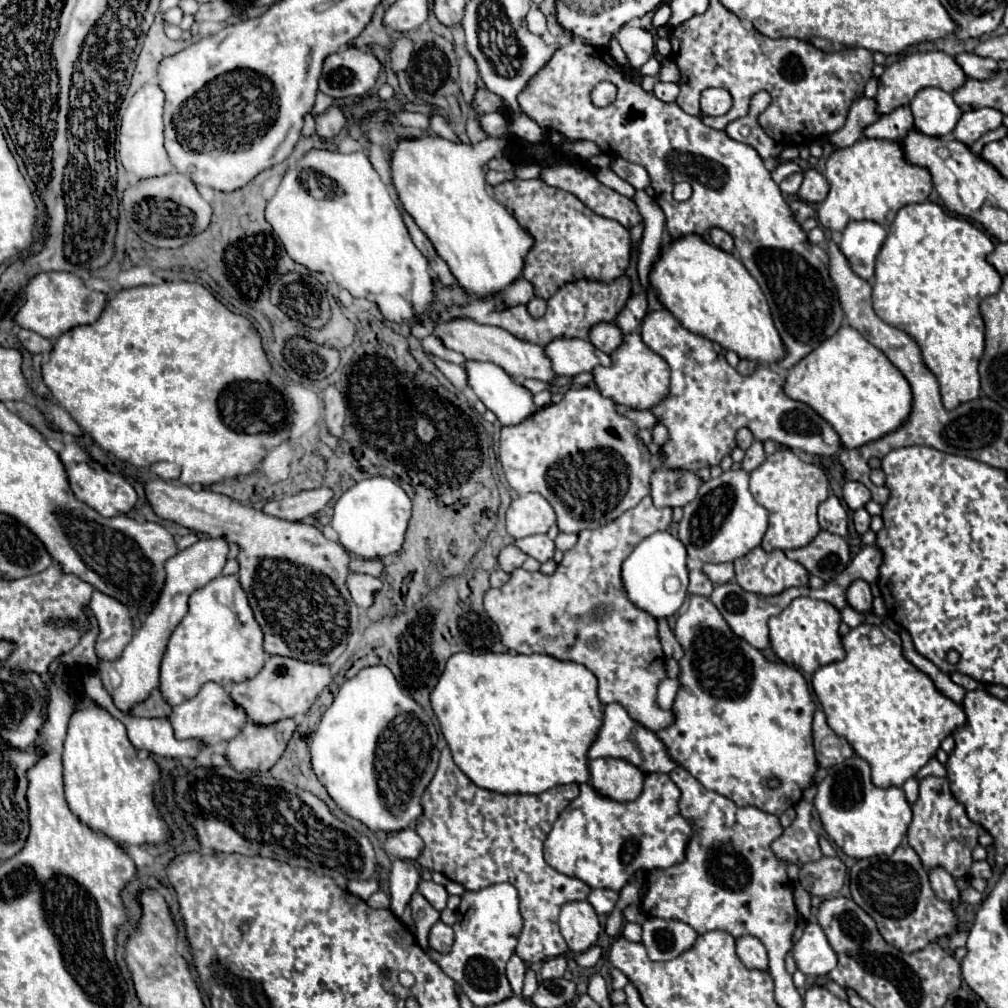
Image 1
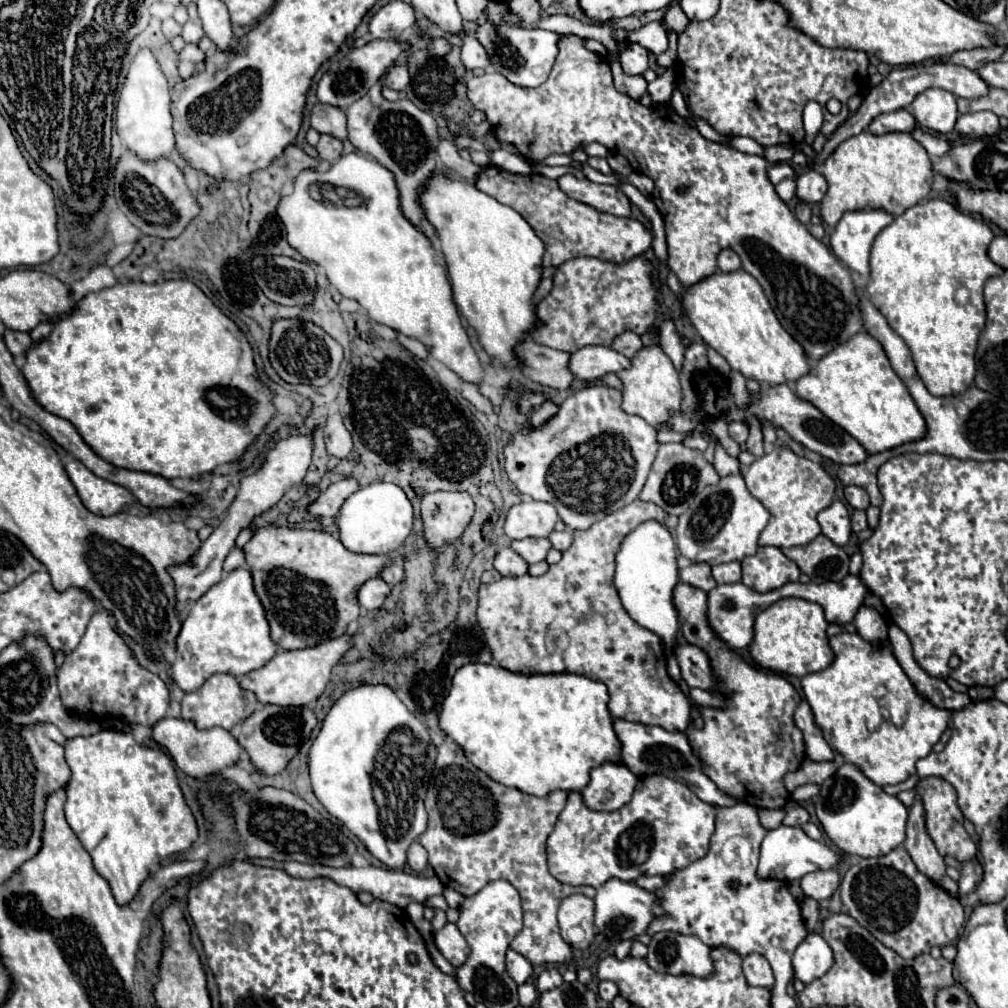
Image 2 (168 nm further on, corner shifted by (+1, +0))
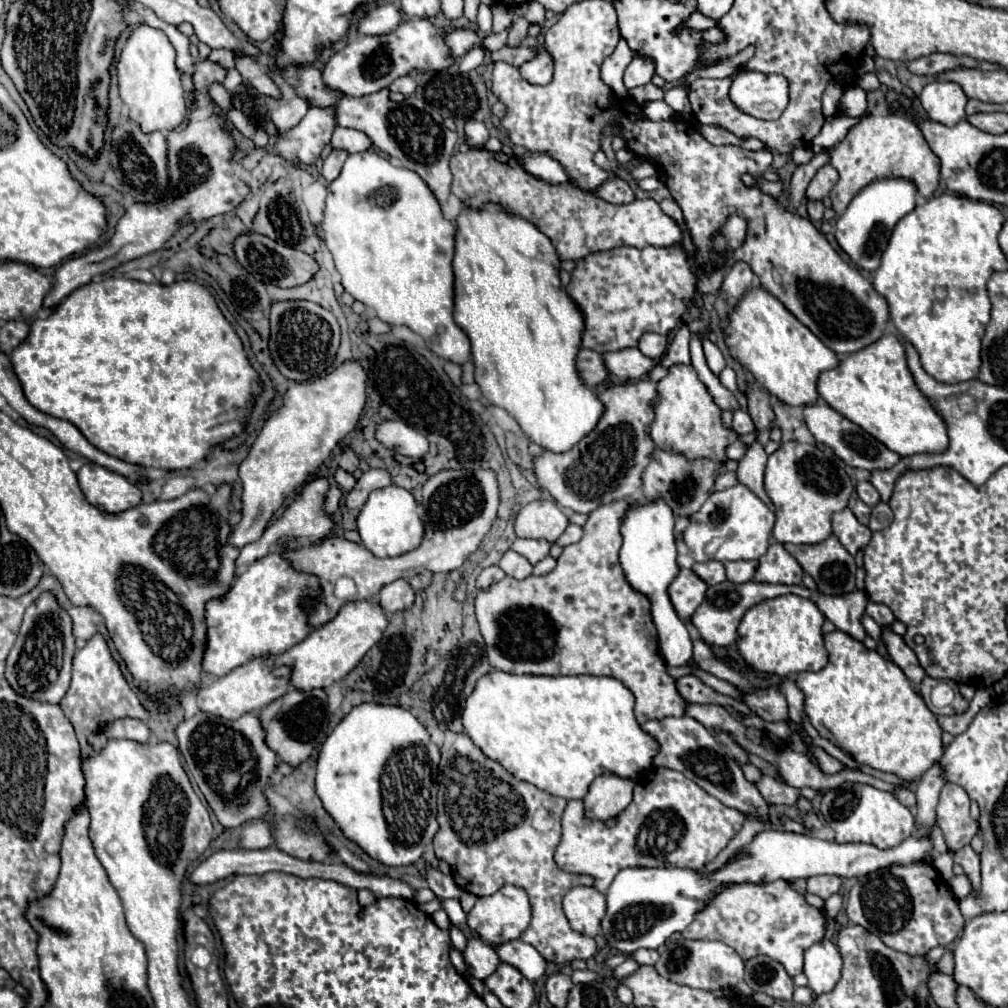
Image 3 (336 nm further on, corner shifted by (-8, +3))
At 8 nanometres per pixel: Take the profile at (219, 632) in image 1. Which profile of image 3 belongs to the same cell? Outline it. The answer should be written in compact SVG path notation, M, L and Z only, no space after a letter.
M278 552L250 564L222 598L212 598L206 604L206 646L202 654L202 670L212 676L226 676L236 666L268 654L282 654L302 642L308 634L308 626L306 612L300 610L298 602L302 602L308 590L312 598L318 596L320 590L316 578L292 570Z

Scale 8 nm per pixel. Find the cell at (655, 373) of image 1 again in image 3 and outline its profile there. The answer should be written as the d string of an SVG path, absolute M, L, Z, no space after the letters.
M676 364L668 368L668 374L662 380L658 380L652 410L654 422L650 428L650 436L662 450L684 452L688 458L708 456L714 460L724 460L724 448L736 440L734 430L726 430L722 426L722 410L714 404L712 396L708 394L706 386L698 380L696 370L692 366Z

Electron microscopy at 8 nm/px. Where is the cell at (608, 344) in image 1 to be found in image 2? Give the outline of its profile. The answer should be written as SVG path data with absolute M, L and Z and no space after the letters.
M625 331L623 335L619 335L619 337L613 341L611 349L619 351L619 353L623 353L625 357L631 359L639 349L643 349L643 343L641 343L641 337L639 337L639 335L635 335L635 333L631 333L631 331Z

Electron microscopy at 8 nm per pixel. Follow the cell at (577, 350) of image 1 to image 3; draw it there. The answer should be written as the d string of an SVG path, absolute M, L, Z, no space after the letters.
M622 348L616 352L606 352L602 354L602 360L608 374L614 374L622 380L640 380L656 366L656 362L644 356L638 348Z

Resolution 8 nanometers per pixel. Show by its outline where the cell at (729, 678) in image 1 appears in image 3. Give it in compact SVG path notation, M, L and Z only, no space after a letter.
M680 570L680 574L674 578L674 582L668 588L668 594L676 614L684 622L692 620L692 614L706 598L706 590L706 582L700 580L692 570Z

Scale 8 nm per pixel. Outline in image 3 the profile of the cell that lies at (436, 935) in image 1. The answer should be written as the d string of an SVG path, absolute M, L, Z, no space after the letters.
M478 936L468 938L462 956L468 966L468 972L478 980L484 980L488 974L492 974L500 962L496 950L482 942Z

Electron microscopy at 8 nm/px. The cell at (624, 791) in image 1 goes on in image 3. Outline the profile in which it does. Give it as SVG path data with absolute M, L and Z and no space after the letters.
M600 774L588 794L584 796L584 808L588 818L610 820L618 816L632 802L634 780L616 774Z

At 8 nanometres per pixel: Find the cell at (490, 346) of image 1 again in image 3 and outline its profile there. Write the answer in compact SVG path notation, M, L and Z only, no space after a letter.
M580 348L578 356L576 356L576 368L578 368L578 374L584 380L584 384L590 386L590 388L598 386L608 376L608 372L606 372L606 368L602 364L602 356L598 352L594 352L594 350Z

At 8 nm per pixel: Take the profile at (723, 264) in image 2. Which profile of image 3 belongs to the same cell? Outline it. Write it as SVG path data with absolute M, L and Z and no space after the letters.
M734 262L728 268L724 282L722 282L722 292L726 296L726 302L734 306L738 302L738 298L750 288L752 278L754 278L754 272L746 262Z

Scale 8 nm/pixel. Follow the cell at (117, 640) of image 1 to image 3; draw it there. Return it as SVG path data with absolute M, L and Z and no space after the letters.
M94 634L84 648L80 648L74 654L74 666L72 666L72 682L70 688L64 696L64 702L60 702L62 712L66 718L72 722L76 736L82 746L82 754L88 754L88 734L100 732L108 722L116 718L138 718L138 720L148 720L150 712L148 708L140 702L138 694L128 686L120 664L112 658L112 652L102 638L102 634Z

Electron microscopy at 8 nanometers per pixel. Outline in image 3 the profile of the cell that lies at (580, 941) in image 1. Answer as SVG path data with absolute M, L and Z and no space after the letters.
M574 886L564 896L564 914L572 930L594 938L606 914L606 898L596 888Z

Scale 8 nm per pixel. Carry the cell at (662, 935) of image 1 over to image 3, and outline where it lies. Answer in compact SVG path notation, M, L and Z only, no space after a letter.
M672 936L666 940L664 950L660 952L660 960L654 964L660 976L702 990L716 990L724 986L732 986L740 996L752 996L752 988L744 982L744 962L728 944L718 940L686 940L682 936Z

